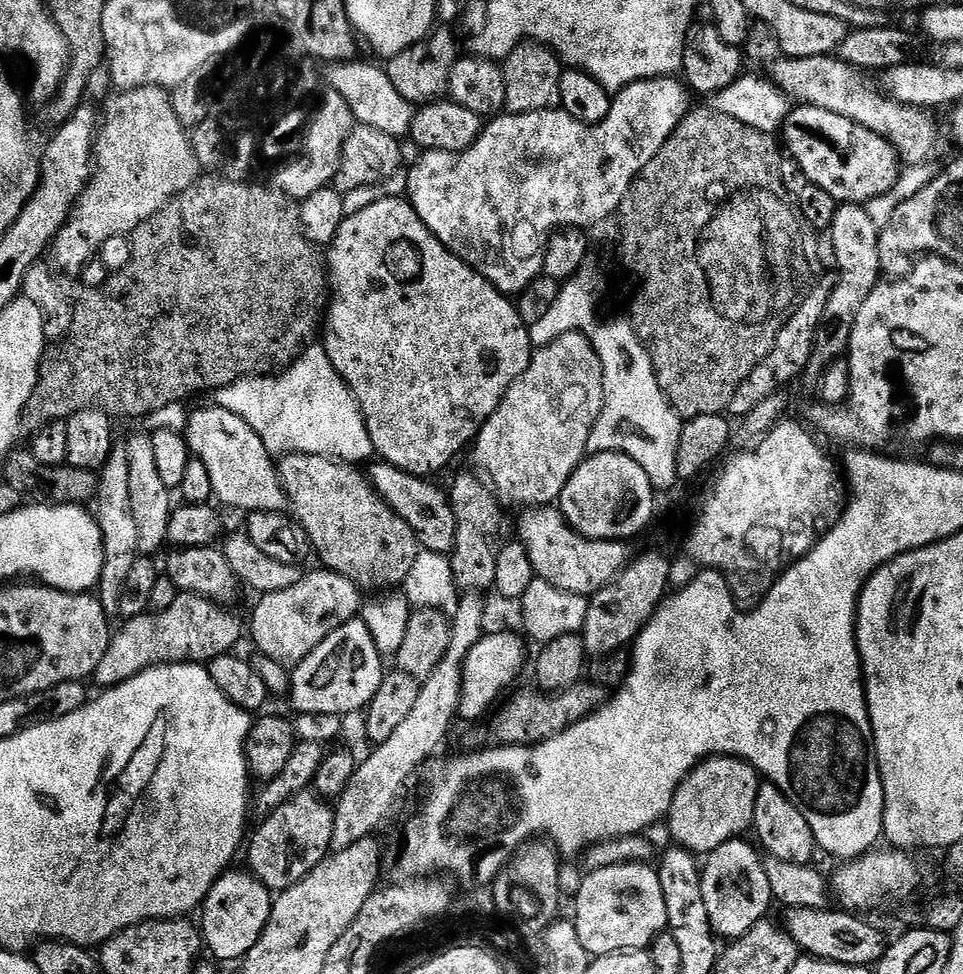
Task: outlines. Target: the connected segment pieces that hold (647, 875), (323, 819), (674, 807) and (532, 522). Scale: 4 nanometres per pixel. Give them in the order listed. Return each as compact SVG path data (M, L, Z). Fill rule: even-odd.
M623 864L606 866L606 870L587 873L580 881L580 889L574 897L576 916L574 923L582 945L592 958L609 956L615 952L634 952L651 945L653 938L668 927L666 918L666 898L662 898L662 882L656 868L648 864Z
M305 790L291 796L286 803L259 821L260 829L253 836L251 833L246 844L247 871L276 894L294 886L299 880L306 878L306 874L310 874L310 870L314 870L318 862L322 862L325 856L329 855L335 817L333 805L321 800L315 791Z
M734 756L701 760L678 786L668 807L666 825L675 843L693 854L711 854L726 842L743 837L752 828L754 804L762 780L755 768Z
M556 506L525 508L516 520L518 542L526 546L537 577L566 594L591 598L612 583L629 563L628 544L623 540L597 540L578 534L564 521Z

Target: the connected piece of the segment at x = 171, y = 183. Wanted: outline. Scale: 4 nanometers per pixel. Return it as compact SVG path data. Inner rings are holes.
M135 88L129 92L120 90L112 95L116 96L110 97L104 104L104 110L102 108L102 123L99 125L98 135L95 137L94 164L98 170L93 171L91 180L87 186L85 186L85 190L75 204L71 216L60 230L50 248L50 256L53 256L53 258L56 259L57 265L55 264L55 267L59 269L61 273L63 273L62 271L76 272L76 274L83 273L86 265L88 265L91 260L97 259L97 257L101 255L106 241L113 240L119 236L128 236L129 234L132 234L132 231L134 231L135 228L141 227L140 229L143 229L145 227L143 224L145 223L147 225L154 214L158 214L167 206L167 204L169 204L169 202L171 202L171 200L181 196L187 188L191 188L193 184L197 183L198 177L202 172L198 158L192 149L192 138L189 129L184 127L184 124L178 118L178 114L174 114L174 106L172 105L172 98L169 89Z

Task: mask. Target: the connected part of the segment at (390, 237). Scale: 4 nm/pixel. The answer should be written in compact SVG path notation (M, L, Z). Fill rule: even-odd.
M384 196L378 202L374 202L370 206L366 206L362 210L358 210L358 214L353 216L345 216L342 226L338 230L338 234L332 240L330 247L326 252L326 267L330 277L330 292L334 299L331 301L330 307L326 313L326 328L328 332L328 341L326 347L328 350L328 357L334 366L334 370L338 370L338 374L348 383L348 388L356 396L357 402L360 404L360 411L364 413L364 421L368 427L368 433L372 439L372 451L383 463L393 464L396 468L400 468L404 472L409 472L415 476L422 476L425 478L435 477L435 472L440 472L464 447L471 445L476 439L476 435L482 430L482 426L492 417L494 410L498 410L498 406L502 402L502 398L506 394L506 390L510 390L510 386L518 378L522 378L522 374L526 370L526 366L530 366L532 361L532 353L534 351L532 343L530 342L530 334L528 333L529 325L522 322L520 311L516 308L515 303L505 293L498 291L493 284L486 278L482 278L477 272L473 270L466 262L462 262L456 257L453 252L446 246L442 246L442 242L438 242L438 238L431 232L422 222L422 218L418 218L418 214L414 210L414 206L407 198L398 196Z

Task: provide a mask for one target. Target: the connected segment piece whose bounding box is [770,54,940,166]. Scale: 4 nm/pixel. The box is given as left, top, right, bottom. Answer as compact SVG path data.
M839 55L814 58L781 58L770 65L770 79L788 96L789 101L809 108L830 110L866 126L874 134L884 136L894 146L904 166L931 164L940 152L940 128L931 111L899 104L887 92L871 84L859 68L840 60Z

